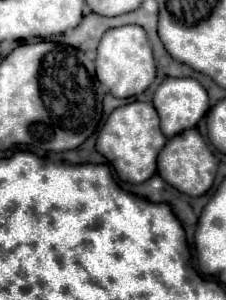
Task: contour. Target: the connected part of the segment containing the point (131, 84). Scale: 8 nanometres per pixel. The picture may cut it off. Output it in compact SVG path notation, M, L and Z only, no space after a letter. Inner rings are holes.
M140 25L114 27L104 33L96 55L96 77L114 97L134 97L146 91L146 87L156 79L156 65L148 35Z

